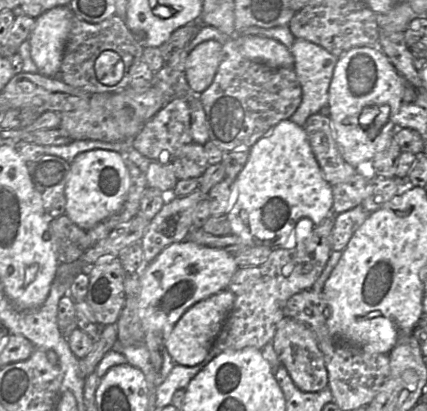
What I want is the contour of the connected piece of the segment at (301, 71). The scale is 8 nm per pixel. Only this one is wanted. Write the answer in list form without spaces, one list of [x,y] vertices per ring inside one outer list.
[[[295,39],[290,51],[294,57],[293,70],[302,88],[302,100],[289,120],[303,127],[309,116],[328,105],[329,87],[339,57],[305,39]]]

